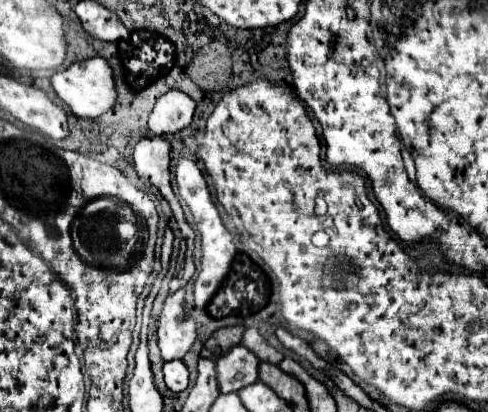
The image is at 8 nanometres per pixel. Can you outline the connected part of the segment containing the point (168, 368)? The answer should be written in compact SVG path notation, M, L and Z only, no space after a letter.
M181 360L165 362L163 374L165 374L167 388L173 390L173 392L183 392L187 388L187 384L189 384L189 372L187 372L187 368L185 368L185 364Z

